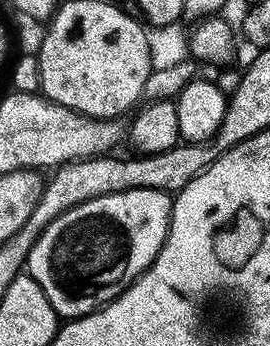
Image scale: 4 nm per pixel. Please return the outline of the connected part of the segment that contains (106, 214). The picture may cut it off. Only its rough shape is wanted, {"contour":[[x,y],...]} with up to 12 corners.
{"contour":[[124,190],[63,212],[27,273],[58,319],[115,301],[169,235],[173,198]]}

